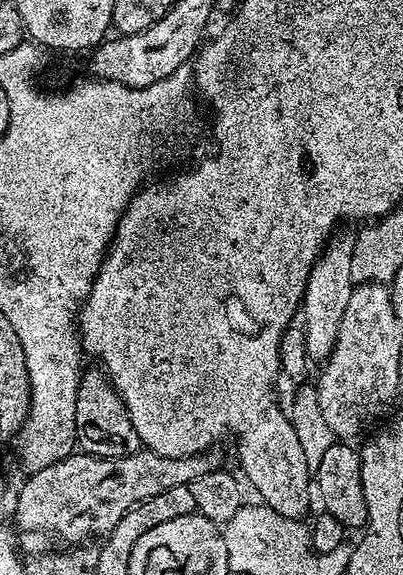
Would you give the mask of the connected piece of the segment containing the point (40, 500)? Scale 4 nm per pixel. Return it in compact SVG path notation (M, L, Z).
M143 448L118 458L101 457L93 452L75 452L43 470L35 470L18 494L18 522L26 530L51 526L66 542L78 542L89 534L107 536L123 516L168 488L191 485L200 476L219 469L222 458L215 452L192 457L164 457Z

